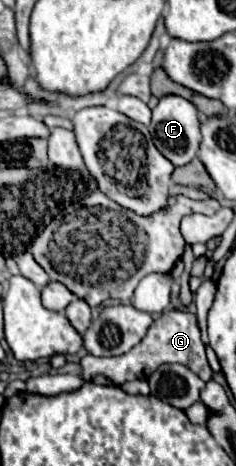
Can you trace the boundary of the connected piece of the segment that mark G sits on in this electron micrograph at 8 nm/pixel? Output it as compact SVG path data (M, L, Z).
M171 310L171 312L163 312L149 328L147 336L129 352L125 352L123 356L113 356L113 358L97 358L87 354L81 360L81 376L85 380L91 380L97 374L107 376L113 384L123 384L129 380L145 380L155 368L159 368L161 364L183 364L187 368L191 368L203 382L211 380L211 366L207 364L205 358L205 346L201 340L201 330L197 326L197 318L193 314L189 314L187 310Z

